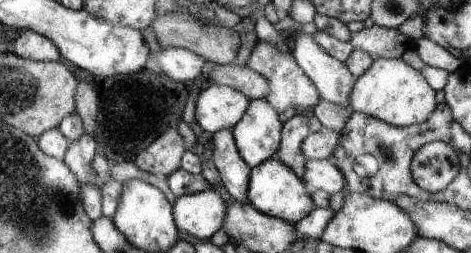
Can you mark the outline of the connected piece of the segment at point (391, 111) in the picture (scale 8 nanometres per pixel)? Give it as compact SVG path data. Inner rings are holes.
M375 58L373 63L356 79L350 92L350 109L366 116L376 117L378 120L406 128L410 125L423 123L436 110L436 92L428 86L422 74L410 68L400 59Z

